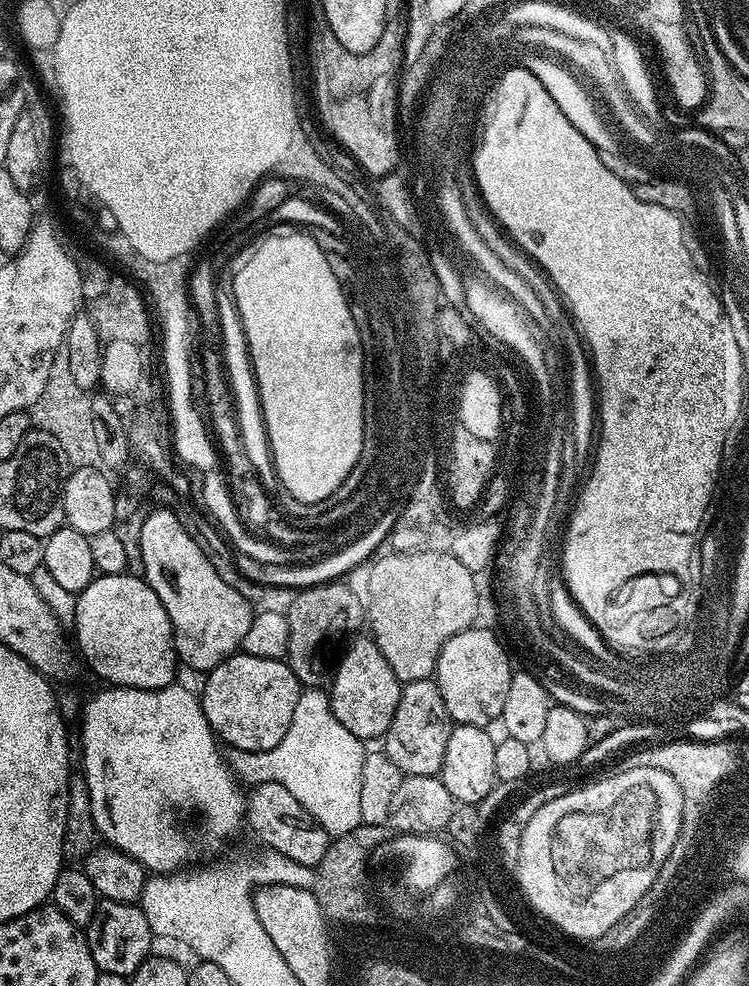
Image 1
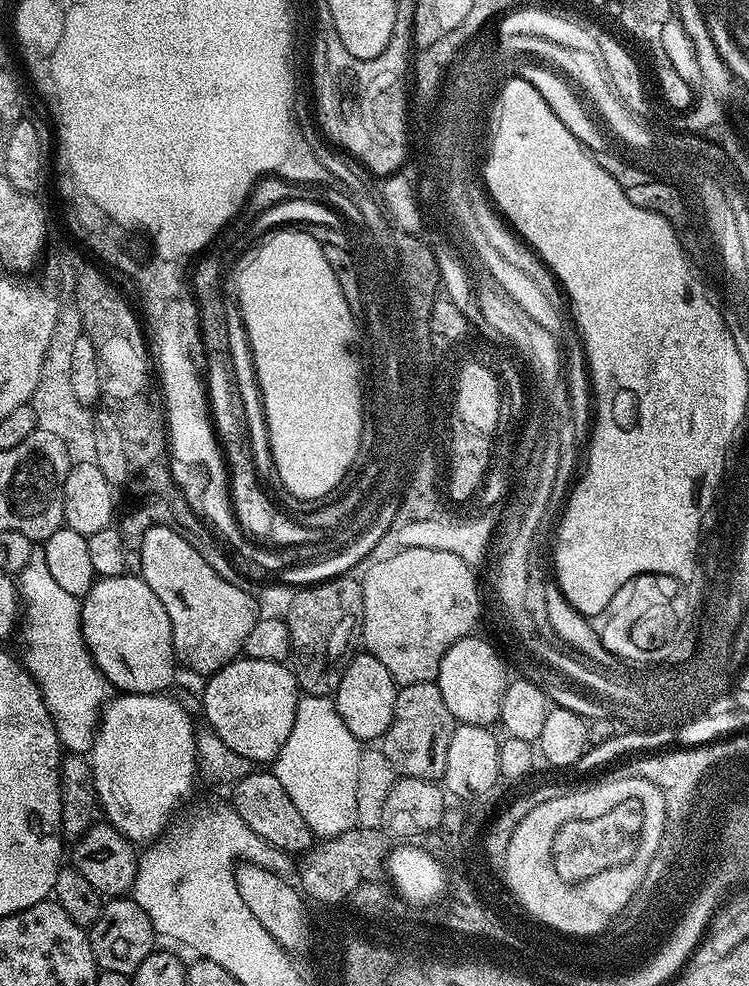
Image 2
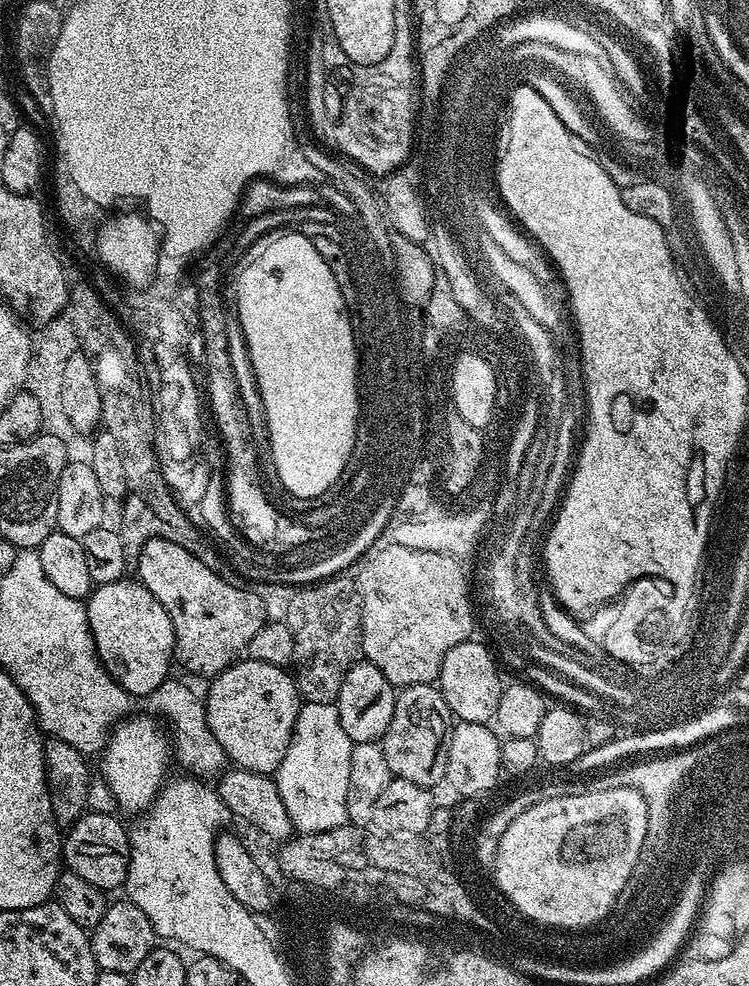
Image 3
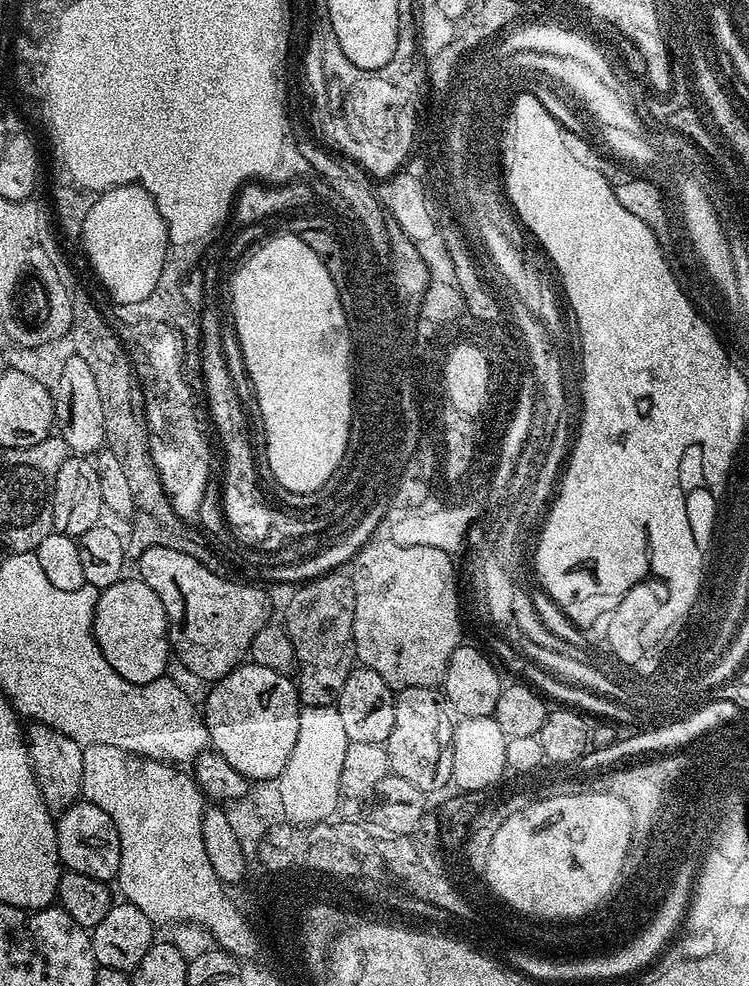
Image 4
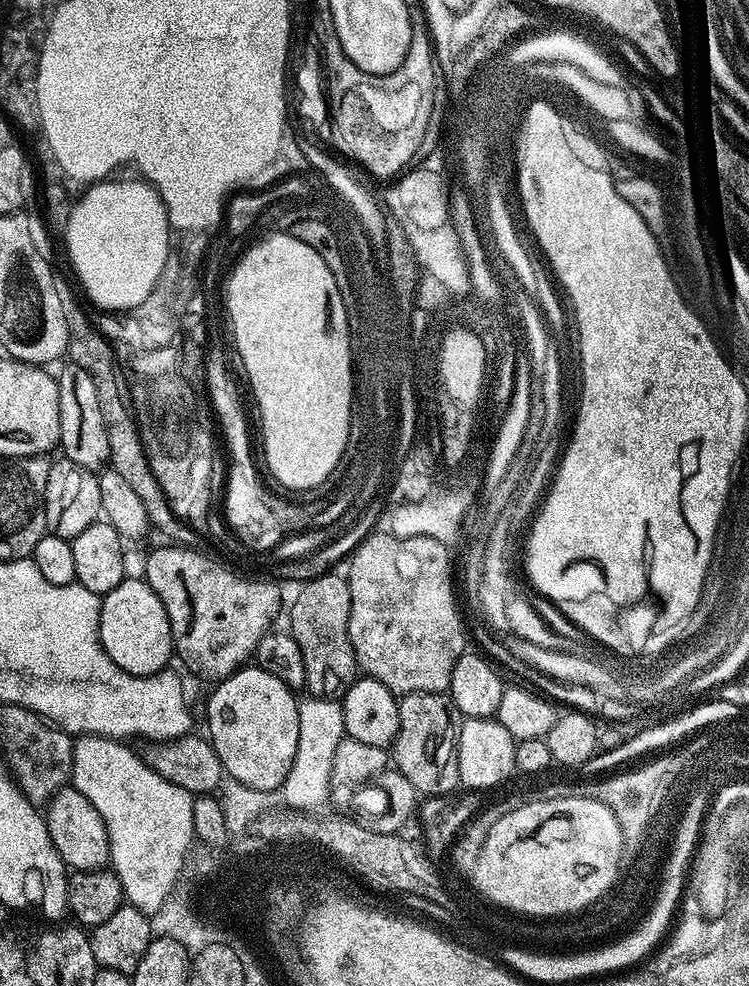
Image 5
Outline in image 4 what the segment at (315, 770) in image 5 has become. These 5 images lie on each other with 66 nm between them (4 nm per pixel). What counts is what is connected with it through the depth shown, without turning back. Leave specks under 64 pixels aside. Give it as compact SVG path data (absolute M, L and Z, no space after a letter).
M333 706L331 708L304 708L300 713L300 725L298 726L298 742L294 742L294 750L290 754L290 762L286 762L284 773L278 777L280 781L279 792L282 802L288 810L294 810L294 815L301 820L313 820L315 824L329 821L331 816L338 812L340 806L340 779L342 778L342 762L346 759L346 750L350 741L346 738L346 730L342 727L342 714Z

